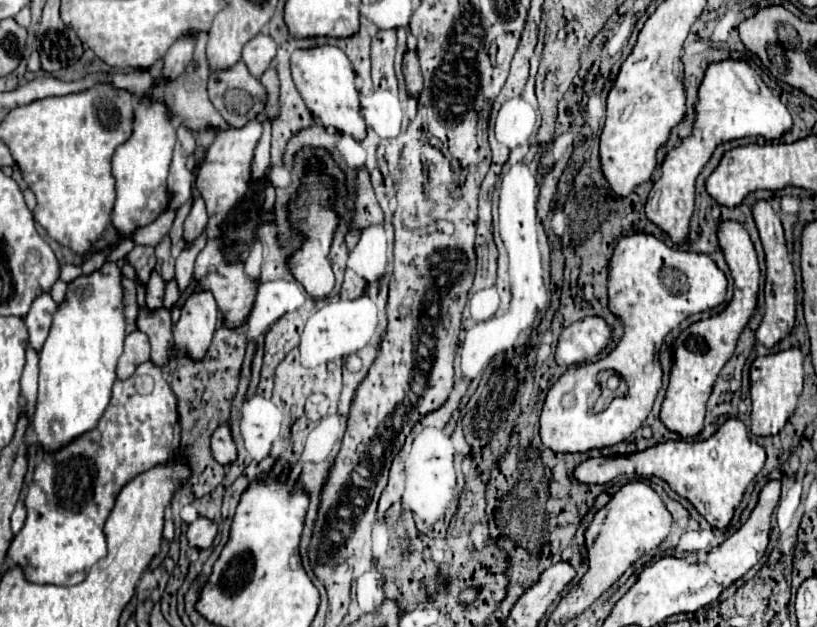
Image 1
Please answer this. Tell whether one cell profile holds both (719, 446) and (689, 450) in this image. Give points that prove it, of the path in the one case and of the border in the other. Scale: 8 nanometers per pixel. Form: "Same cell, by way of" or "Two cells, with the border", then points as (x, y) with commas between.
Same cell, by way of (721, 451), (717, 463), (693, 459)

